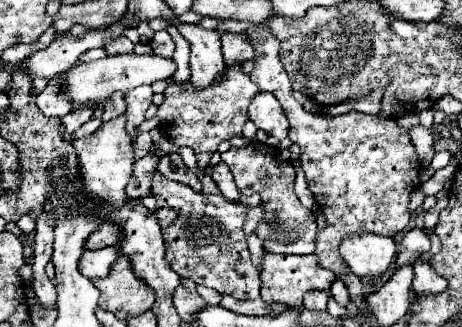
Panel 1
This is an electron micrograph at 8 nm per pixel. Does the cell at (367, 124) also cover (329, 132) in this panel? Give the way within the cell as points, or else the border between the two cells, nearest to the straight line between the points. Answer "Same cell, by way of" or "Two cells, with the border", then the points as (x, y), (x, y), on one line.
Same cell, by way of (349, 131)

